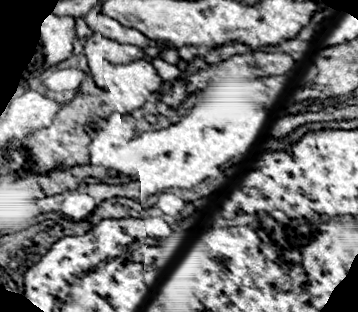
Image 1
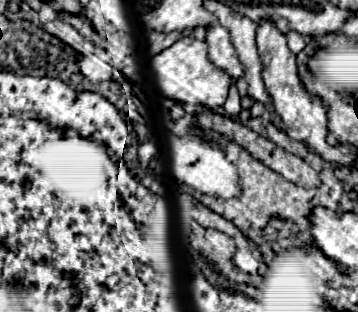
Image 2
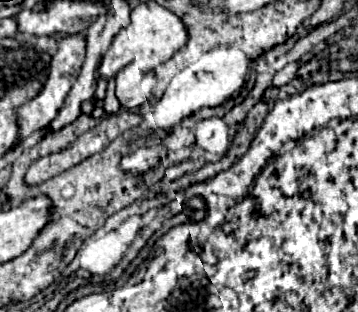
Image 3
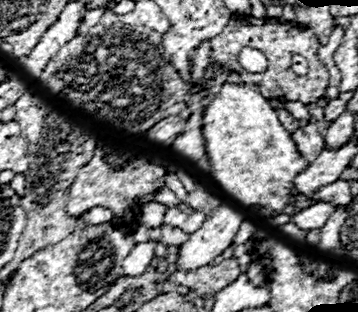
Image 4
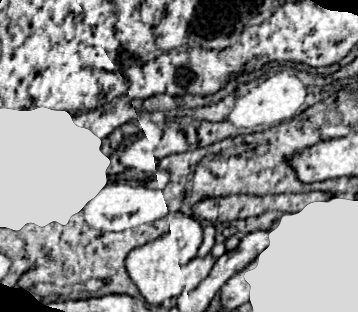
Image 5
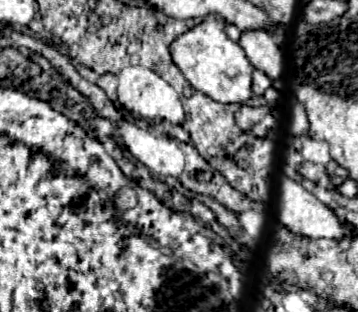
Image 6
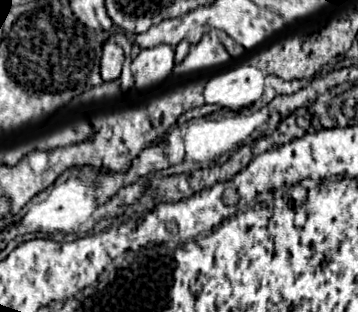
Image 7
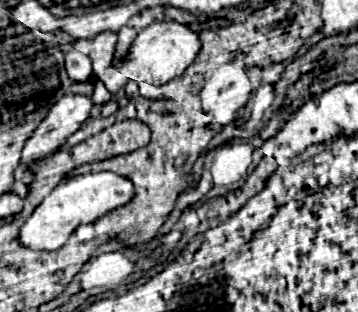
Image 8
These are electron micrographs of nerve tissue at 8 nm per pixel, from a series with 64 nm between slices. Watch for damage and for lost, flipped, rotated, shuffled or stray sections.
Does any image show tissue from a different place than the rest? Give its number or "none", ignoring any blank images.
4

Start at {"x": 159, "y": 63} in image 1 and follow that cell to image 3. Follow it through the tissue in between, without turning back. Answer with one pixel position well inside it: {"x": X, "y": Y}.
{"x": 112, "y": 105}

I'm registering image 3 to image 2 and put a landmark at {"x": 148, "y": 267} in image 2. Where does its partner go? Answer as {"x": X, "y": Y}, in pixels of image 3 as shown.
{"x": 237, "y": 243}

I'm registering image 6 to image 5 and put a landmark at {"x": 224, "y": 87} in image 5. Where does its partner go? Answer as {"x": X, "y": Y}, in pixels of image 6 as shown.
{"x": 226, "y": 232}

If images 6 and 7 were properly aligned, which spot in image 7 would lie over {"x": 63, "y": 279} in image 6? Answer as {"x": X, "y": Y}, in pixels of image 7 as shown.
{"x": 261, "y": 301}

